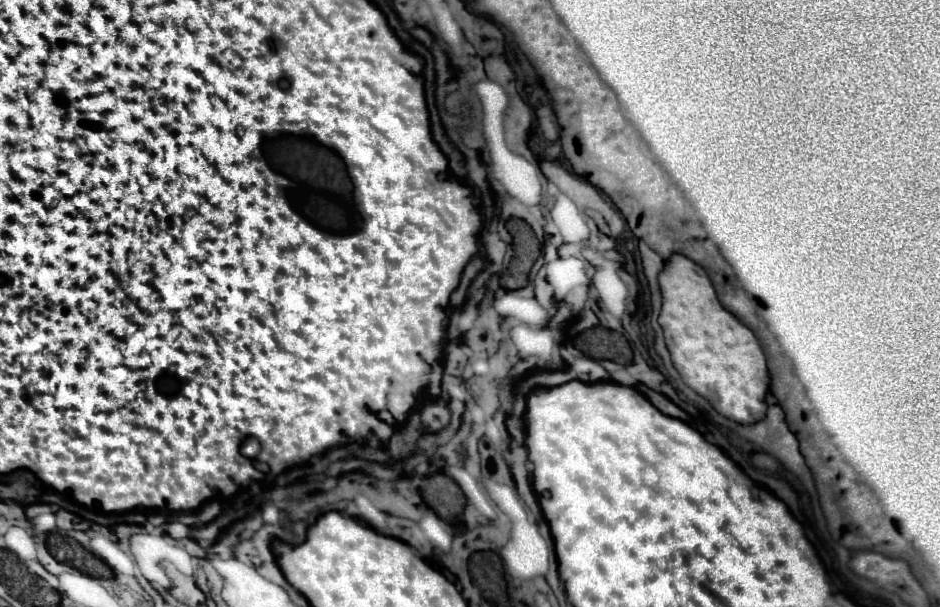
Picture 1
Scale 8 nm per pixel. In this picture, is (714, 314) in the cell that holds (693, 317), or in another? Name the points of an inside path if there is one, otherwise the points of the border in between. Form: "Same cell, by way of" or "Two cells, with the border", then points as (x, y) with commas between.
Same cell, by way of (704, 317)

